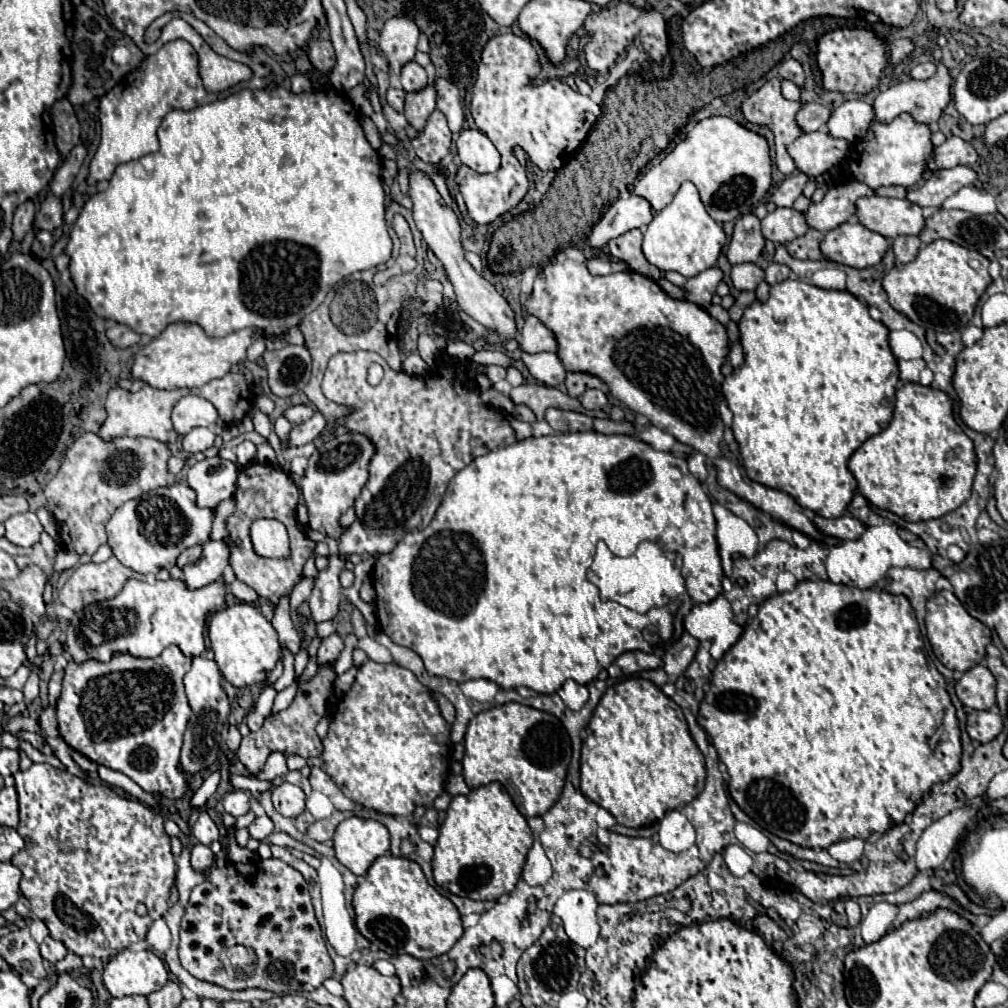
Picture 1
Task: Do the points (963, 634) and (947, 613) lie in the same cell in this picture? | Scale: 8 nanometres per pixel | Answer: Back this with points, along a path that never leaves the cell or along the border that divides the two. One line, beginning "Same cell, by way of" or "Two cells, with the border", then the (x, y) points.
Same cell, by way of (956, 625)

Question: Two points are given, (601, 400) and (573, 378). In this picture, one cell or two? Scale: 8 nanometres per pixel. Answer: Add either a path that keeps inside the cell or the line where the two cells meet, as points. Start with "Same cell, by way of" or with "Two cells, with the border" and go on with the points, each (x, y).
Two cells, with the border (579, 399), (587, 390), (605, 390)

